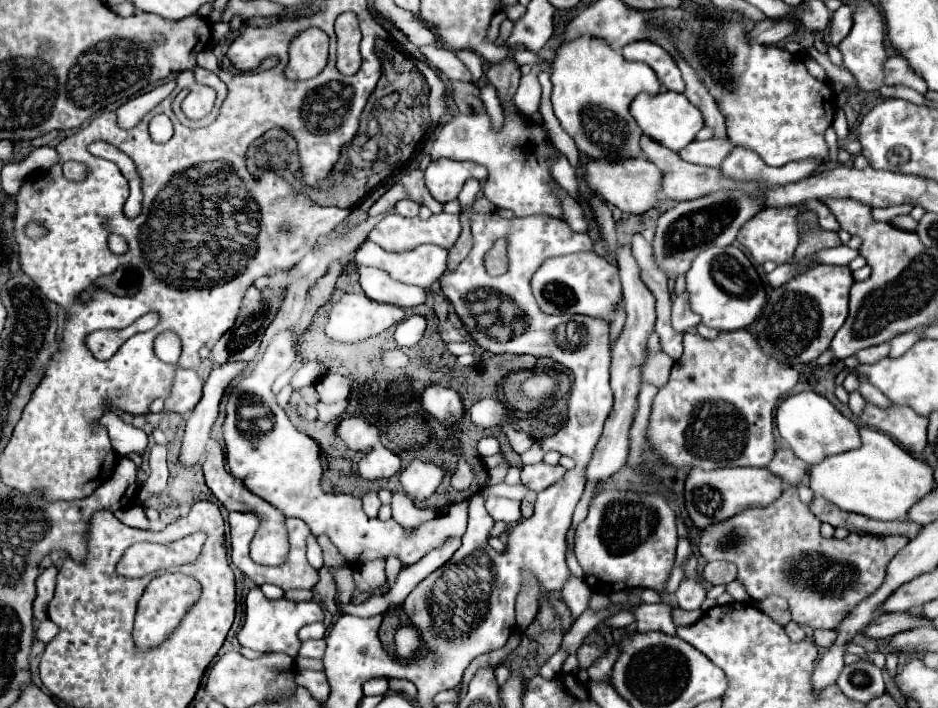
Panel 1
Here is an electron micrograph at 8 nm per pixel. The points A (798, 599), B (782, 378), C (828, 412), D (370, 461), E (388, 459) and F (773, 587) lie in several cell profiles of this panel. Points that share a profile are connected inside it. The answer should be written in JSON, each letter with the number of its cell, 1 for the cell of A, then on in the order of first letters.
{"A":1,"B":2,"C":3,"D":4,"E":4,"F":1}

